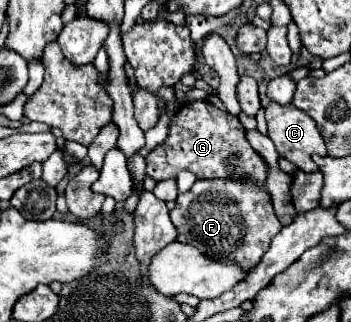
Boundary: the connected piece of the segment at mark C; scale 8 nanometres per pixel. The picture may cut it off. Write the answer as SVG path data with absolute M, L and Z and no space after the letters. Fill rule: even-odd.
M270 103L266 107L266 121L268 121L268 137L274 141L276 151L282 159L292 161L300 171L304 173L312 173L318 171L318 165L312 161L312 155L326 155L326 147L324 147L324 139L320 135L320 131L316 129L316 123L312 117L308 117L304 111L296 109L294 105L276 105Z

